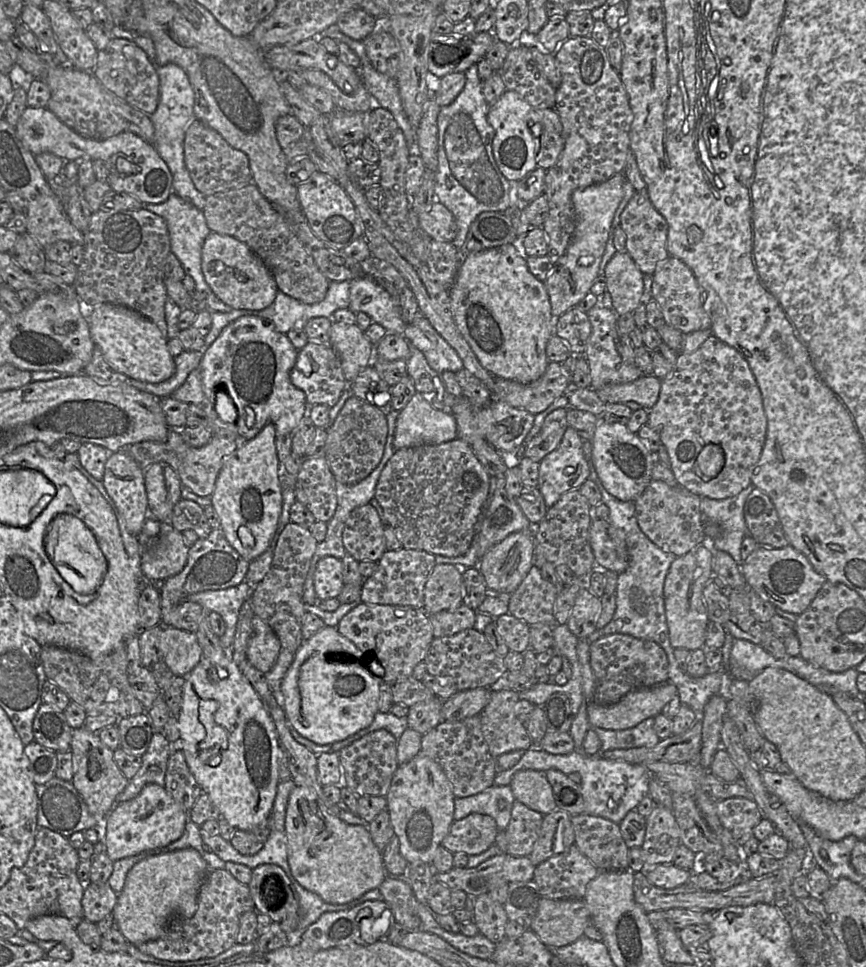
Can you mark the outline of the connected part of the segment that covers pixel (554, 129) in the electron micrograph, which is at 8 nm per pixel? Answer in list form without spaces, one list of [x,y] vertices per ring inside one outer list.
[[[535,108],[535,114],[543,126],[543,132],[538,137],[540,146],[537,165],[547,170],[557,162],[563,151],[563,127],[554,108]]]

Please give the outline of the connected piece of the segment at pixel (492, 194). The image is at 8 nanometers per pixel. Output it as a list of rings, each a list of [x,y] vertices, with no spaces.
[[[476,64],[465,72],[466,82],[462,91],[449,105],[440,109],[438,126],[438,166],[435,173],[434,197],[453,215],[457,224],[457,233],[451,241],[460,253],[465,253],[465,241],[469,228],[477,216],[483,212],[504,212],[514,202],[514,186],[518,181],[507,180],[500,172],[492,153],[494,128],[487,120],[489,105],[483,95],[482,81],[478,75]]]

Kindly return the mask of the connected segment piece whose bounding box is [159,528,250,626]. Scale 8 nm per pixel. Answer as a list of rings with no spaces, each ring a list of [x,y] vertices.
[[[221,528],[212,529],[207,538],[199,538],[189,547],[188,558],[183,570],[164,580],[159,585],[162,619],[160,625],[170,626],[170,612],[191,594],[206,590],[221,590],[245,581],[250,562],[242,558],[229,544]]]

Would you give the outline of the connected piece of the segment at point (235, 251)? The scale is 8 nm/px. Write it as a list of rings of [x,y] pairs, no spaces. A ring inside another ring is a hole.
[[[210,232],[201,249],[201,270],[211,291],[236,310],[263,310],[278,292],[273,275],[263,261],[243,242],[229,235]]]

